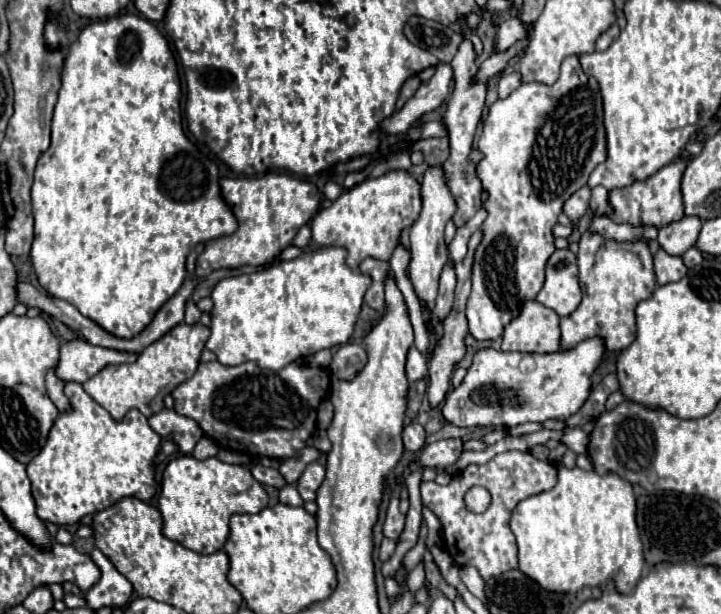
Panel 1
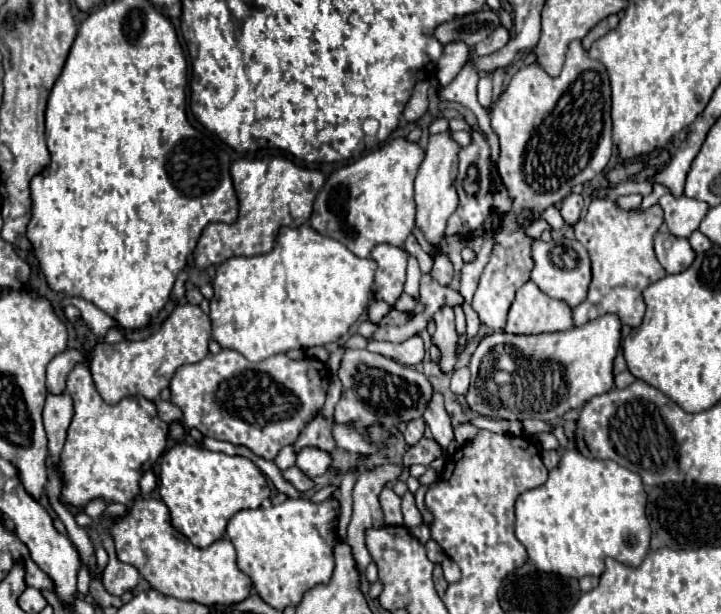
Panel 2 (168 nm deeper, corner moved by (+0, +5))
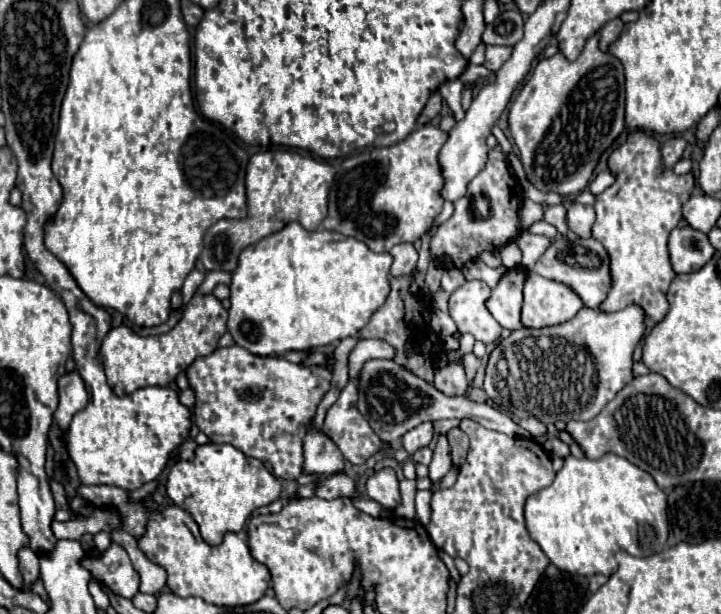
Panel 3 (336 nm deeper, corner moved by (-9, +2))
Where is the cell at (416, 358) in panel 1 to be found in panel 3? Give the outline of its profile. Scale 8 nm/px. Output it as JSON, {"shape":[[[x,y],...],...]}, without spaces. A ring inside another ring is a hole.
{"shape":[[[360,338],[350,352],[350,378],[356,378],[364,362],[374,358],[394,358],[394,350],[384,340],[364,340]]]}

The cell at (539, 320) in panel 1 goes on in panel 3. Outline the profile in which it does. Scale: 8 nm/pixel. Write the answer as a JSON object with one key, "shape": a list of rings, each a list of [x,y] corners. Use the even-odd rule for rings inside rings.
{"shape":[[[528,272],[524,284],[522,324],[528,328],[544,328],[572,320],[582,308],[580,296],[566,284]]]}

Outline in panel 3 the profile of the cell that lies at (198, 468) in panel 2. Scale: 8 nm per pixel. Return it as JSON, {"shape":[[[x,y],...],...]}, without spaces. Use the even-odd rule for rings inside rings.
{"shape":[[[232,444],[198,446],[194,460],[176,460],[166,480],[168,496],[176,506],[192,514],[210,546],[220,544],[226,532],[242,532],[250,512],[278,500],[280,490],[280,482],[260,460],[240,454]]]}

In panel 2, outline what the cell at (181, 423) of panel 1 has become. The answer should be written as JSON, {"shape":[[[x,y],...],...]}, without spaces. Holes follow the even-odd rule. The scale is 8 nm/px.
{"shape":[[[157,401],[157,413],[159,413],[159,419],[165,421],[165,423],[173,423],[173,421],[179,421],[181,419],[181,411],[179,407],[175,407],[171,401]]]}

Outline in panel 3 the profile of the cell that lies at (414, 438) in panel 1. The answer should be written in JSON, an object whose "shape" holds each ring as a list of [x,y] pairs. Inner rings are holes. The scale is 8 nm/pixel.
{"shape":[[[422,422],[420,426],[408,430],[402,436],[402,446],[408,450],[408,454],[414,454],[418,448],[424,448],[430,444],[434,432],[432,432],[432,422]]]}

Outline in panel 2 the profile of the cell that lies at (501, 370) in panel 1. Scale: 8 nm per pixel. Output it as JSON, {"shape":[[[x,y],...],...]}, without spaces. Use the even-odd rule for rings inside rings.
{"shape":[[[603,315],[583,327],[557,333],[485,335],[469,363],[471,387],[465,393],[467,407],[479,415],[503,419],[561,419],[569,409],[583,407],[591,397],[613,387],[613,359],[619,339],[621,323],[617,315]]]}

